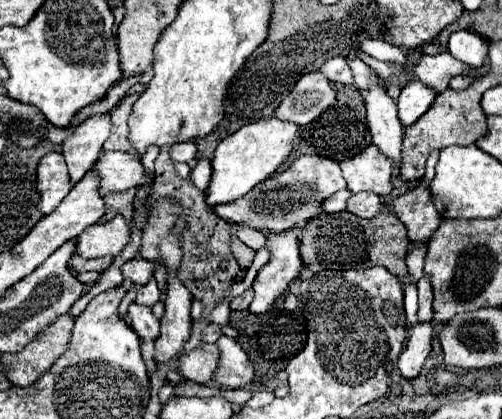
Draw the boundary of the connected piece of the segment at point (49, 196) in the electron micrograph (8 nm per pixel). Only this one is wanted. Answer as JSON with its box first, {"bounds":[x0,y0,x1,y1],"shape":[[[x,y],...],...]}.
{"bounds":[38,152,72,214],"shape":[[[50,152],[40,160],[38,166],[38,192],[40,192],[40,210],[42,214],[50,214],[70,192],[72,182],[68,176],[68,168],[64,156],[60,152]]]}

